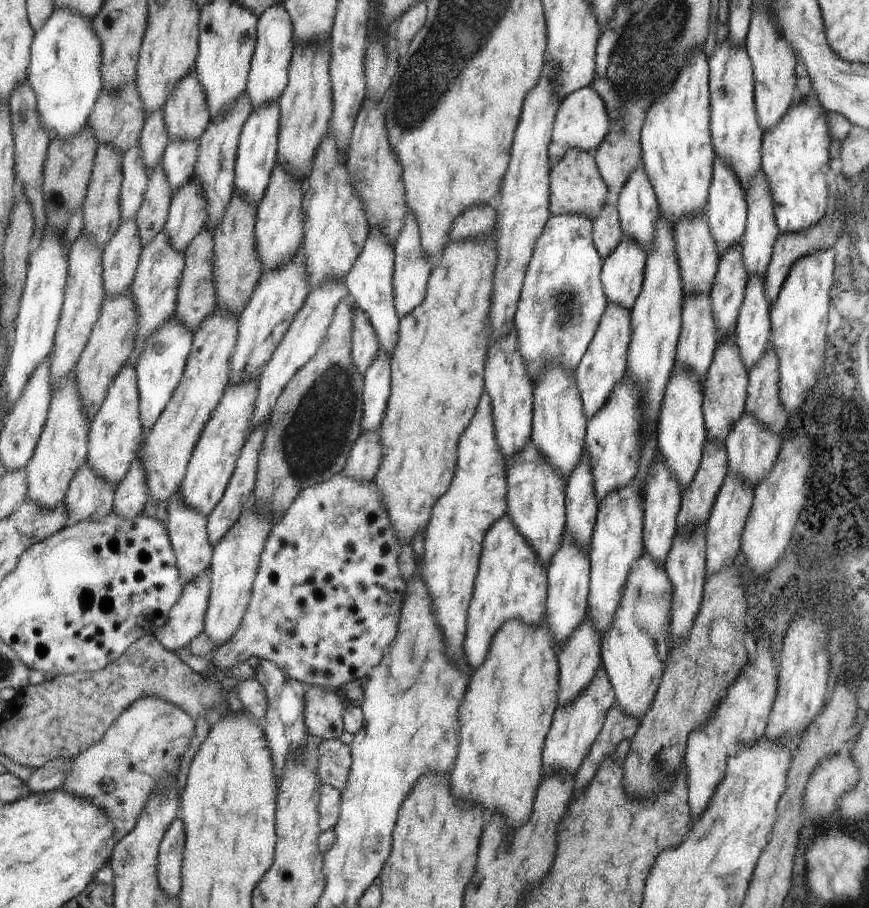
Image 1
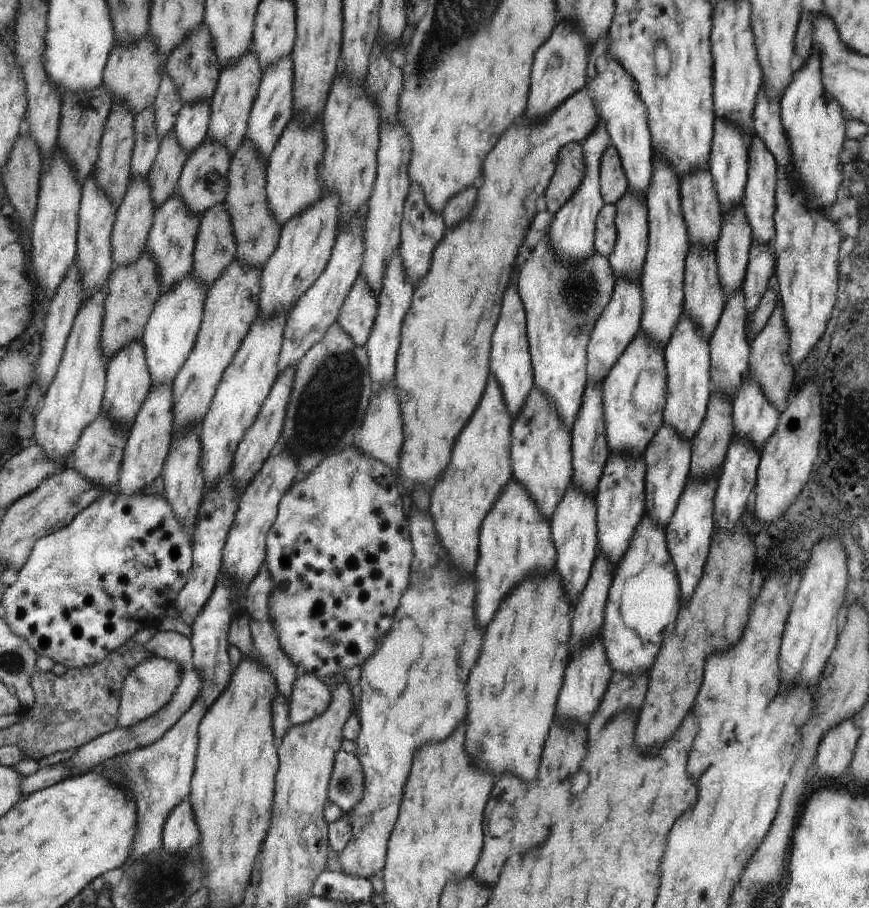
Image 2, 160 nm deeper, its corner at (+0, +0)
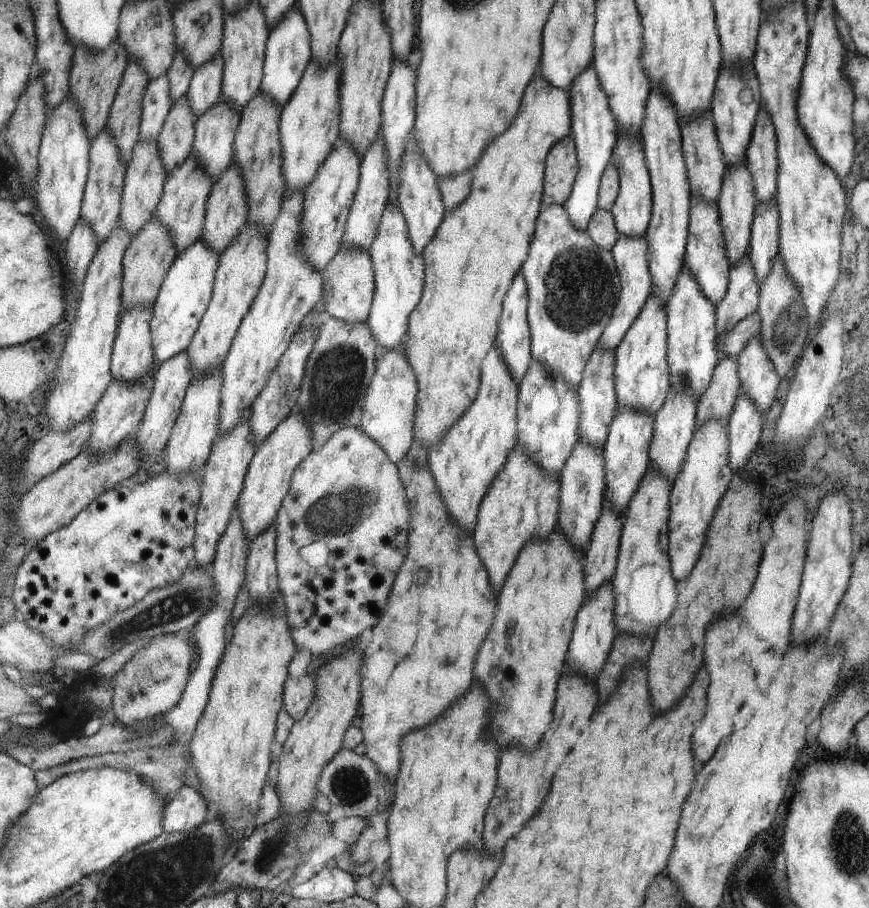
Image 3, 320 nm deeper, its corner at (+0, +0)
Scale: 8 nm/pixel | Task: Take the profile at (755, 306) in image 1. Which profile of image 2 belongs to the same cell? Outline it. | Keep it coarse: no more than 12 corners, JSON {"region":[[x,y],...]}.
{"region":[[754,242],[743,295],[749,314],[775,274],[768,244]]}

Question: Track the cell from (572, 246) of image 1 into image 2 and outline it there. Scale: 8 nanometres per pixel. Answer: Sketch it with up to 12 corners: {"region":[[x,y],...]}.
{"region":[[598,111],[585,141],[585,176],[556,211],[557,257],[596,253],[596,222],[605,206],[600,168],[612,144]]}

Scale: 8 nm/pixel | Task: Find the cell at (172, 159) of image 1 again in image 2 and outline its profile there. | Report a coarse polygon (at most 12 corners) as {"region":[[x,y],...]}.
{"region":[[210,100],[186,103],[172,132],[187,156],[207,138]]}

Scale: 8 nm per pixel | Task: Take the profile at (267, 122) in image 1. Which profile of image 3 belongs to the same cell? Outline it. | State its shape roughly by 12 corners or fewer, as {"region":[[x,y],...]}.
{"region":[[295,7],[273,24],[260,90],[284,105],[313,59]]}

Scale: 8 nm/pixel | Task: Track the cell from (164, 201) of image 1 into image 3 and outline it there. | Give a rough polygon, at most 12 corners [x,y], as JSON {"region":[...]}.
{"region":[[173,101],[156,141],[167,172],[192,154],[195,112]]}

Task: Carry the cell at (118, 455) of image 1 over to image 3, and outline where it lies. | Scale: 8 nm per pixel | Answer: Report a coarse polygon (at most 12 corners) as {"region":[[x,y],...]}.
{"region":[[153,304],[131,306],[113,350],[115,379],[156,363]]}

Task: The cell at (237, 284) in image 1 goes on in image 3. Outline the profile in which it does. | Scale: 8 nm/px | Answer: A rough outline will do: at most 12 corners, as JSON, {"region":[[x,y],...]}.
{"region":[[259,90],[240,112],[233,164],[248,222],[266,236],[287,190],[282,110]]}

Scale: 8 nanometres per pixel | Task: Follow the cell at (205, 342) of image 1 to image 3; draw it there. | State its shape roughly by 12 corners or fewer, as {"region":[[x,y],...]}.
{"region":[[248,222],[220,254],[212,301],[189,357],[222,366],[267,269],[267,236]]}

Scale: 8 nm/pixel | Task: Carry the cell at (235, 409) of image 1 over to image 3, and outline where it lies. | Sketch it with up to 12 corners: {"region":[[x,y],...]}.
{"region":[[286,190],[270,272],[222,362],[220,433],[241,419],[324,299]]}

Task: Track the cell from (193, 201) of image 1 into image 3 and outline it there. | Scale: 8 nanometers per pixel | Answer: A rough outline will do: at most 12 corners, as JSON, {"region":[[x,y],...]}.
{"region":[[222,98],[197,117],[192,154],[214,181],[233,164],[241,115]]}

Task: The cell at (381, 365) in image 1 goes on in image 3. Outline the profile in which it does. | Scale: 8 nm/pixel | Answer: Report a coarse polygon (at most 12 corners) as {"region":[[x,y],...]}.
{"region":[[398,204],[385,206],[368,251],[367,320],[382,352],[403,342],[424,288]]}

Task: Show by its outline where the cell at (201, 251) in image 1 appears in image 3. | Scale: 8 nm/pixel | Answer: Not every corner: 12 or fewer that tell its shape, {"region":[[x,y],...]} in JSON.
{"region":[[240,168],[213,181],[202,238],[220,256],[246,226]]}

